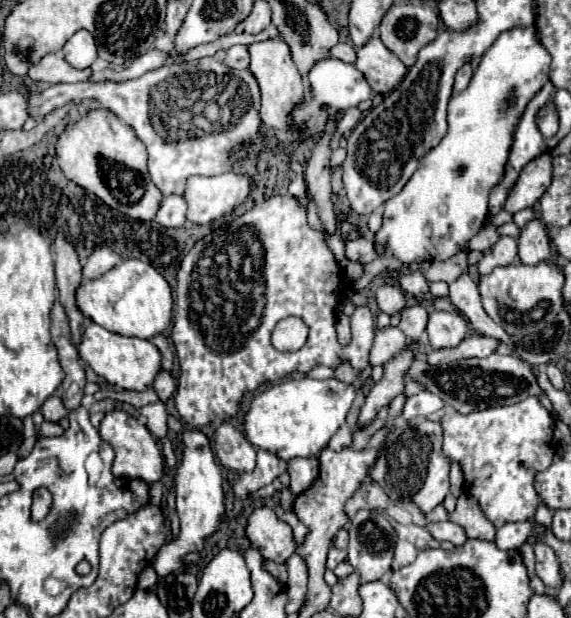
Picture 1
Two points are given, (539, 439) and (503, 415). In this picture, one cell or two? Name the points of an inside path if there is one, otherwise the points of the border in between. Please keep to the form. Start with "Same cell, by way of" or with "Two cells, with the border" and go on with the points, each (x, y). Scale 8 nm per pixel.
Same cell, by way of (521, 429)

